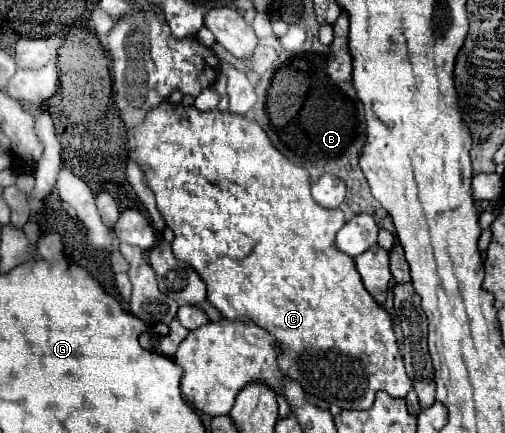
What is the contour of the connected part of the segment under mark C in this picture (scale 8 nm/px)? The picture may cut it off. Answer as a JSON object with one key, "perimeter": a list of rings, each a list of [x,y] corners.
{"perimeter":[[[163,102],[157,108],[151,108],[147,112],[147,120],[143,120],[141,124],[133,126],[127,130],[125,136],[125,156],[129,160],[135,160],[139,164],[139,168],[145,174],[145,182],[149,186],[149,190],[155,194],[155,202],[157,202],[157,210],[161,212],[167,228],[173,230],[175,240],[173,240],[173,254],[187,262],[199,276],[201,280],[207,284],[207,300],[227,318],[227,320],[253,320],[253,324],[257,324],[259,328],[267,330],[279,344],[279,356],[277,356],[277,364],[281,368],[281,372],[299,382],[301,388],[307,394],[319,396],[321,400],[325,400],[327,404],[335,404],[339,408],[347,408],[347,410],[369,410],[373,406],[375,400],[375,392],[385,390],[391,398],[405,398],[405,394],[411,390],[411,380],[405,374],[403,368],[403,356],[399,352],[397,346],[397,338],[393,332],[393,322],[391,316],[369,296],[369,292],[365,290],[359,272],[355,270],[355,262],[349,260],[349,256],[341,256],[341,252],[337,252],[335,246],[335,234],[343,228],[345,218],[343,212],[337,210],[327,210],[321,208],[313,196],[311,196],[311,180],[307,170],[301,170],[301,166],[293,164],[289,158],[285,158],[269,140],[269,136],[265,134],[265,130],[255,122],[249,120],[245,116],[237,116],[231,112],[193,112],[195,116],[191,116],[185,110],[177,110],[175,106],[169,106],[167,102]]]}

